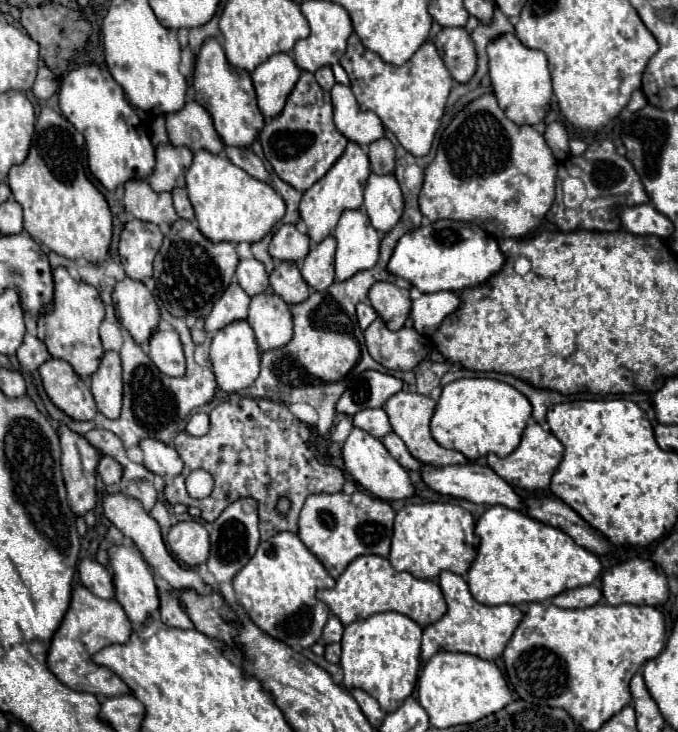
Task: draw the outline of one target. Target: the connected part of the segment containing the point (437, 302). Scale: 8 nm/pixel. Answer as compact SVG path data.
M450 291L440 293L424 293L420 299L412 301L410 307L410 319L418 333L430 337L442 319L458 309L458 297Z

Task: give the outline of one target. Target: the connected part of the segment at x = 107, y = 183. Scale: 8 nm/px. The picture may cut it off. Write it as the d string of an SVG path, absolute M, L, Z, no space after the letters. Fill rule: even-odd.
M88 61L68 71L60 81L58 107L62 107L62 115L84 135L90 171L106 189L116 189L130 179L144 179L152 173L154 145L134 107L128 103L124 89L112 79L106 65Z

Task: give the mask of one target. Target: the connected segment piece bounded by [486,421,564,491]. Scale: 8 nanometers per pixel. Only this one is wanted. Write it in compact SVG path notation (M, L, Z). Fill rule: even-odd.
M530 421L524 429L524 435L522 435L522 443L518 445L518 449L514 453L510 453L508 457L500 459L498 455L488 455L488 465L504 479L508 481L512 487L516 489L522 489L522 491L542 491L550 485L550 479L552 479L552 473L554 469L558 467L558 463L562 461L564 457L564 447L562 443L550 433L550 431L544 431L536 421Z

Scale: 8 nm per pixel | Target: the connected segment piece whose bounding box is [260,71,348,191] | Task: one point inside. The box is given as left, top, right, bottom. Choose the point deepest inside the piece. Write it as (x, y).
(302, 143)

